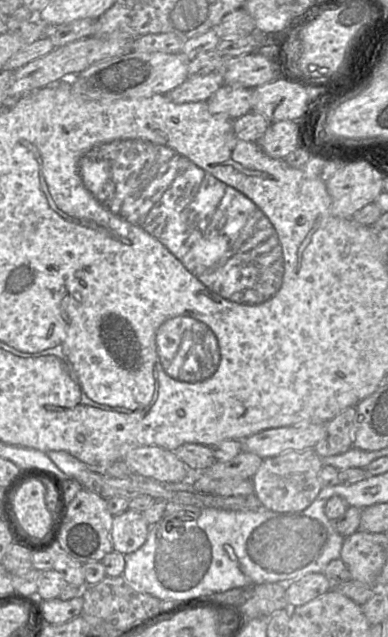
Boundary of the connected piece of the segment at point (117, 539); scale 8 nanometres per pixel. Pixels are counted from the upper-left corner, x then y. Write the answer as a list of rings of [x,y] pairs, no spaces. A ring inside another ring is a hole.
[[[128,508],[115,515],[111,529],[113,550],[124,555],[138,550],[147,540],[149,529],[144,512]]]

